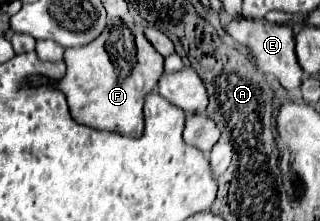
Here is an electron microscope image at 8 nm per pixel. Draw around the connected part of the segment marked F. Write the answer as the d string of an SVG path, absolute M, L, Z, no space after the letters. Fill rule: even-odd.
M109 18L105 32L101 32L91 44L83 48L67 48L67 74L63 80L47 80L33 76L29 84L59 84L67 96L71 114L77 122L111 130L121 136L141 136L143 134L143 100L155 88L161 78L161 54L145 38L139 24L129 20Z

